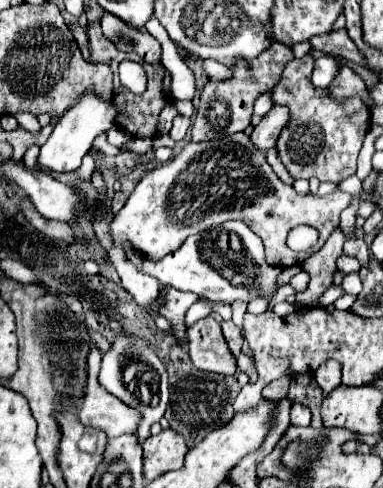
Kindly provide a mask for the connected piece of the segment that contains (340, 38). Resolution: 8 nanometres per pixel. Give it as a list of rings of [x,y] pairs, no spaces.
[[[340,29],[340,31],[334,31],[330,35],[320,35],[320,37],[312,37],[308,39],[310,41],[310,47],[312,49],[318,49],[318,51],[324,51],[324,53],[330,53],[330,55],[340,55],[340,57],[346,57],[362,67],[366,67],[362,55],[358,53],[356,45],[352,43],[352,39],[348,37],[346,29]]]

